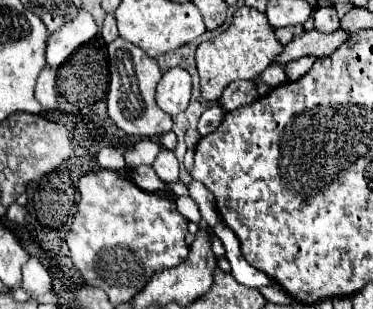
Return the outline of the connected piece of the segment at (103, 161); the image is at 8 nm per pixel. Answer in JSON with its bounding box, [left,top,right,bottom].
[95,147,125,169]

